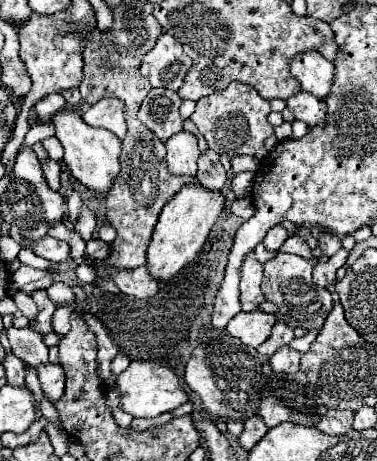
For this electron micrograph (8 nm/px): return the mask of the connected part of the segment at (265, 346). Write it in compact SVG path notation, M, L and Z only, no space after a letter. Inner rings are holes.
M277 322L277 324L273 326L273 332L271 332L269 340L263 342L263 344L257 348L257 352L259 352L261 356L271 356L275 350L279 350L279 348L285 346L285 344L289 344L291 340L293 340L293 328L289 328L289 326L283 324L283 322Z

